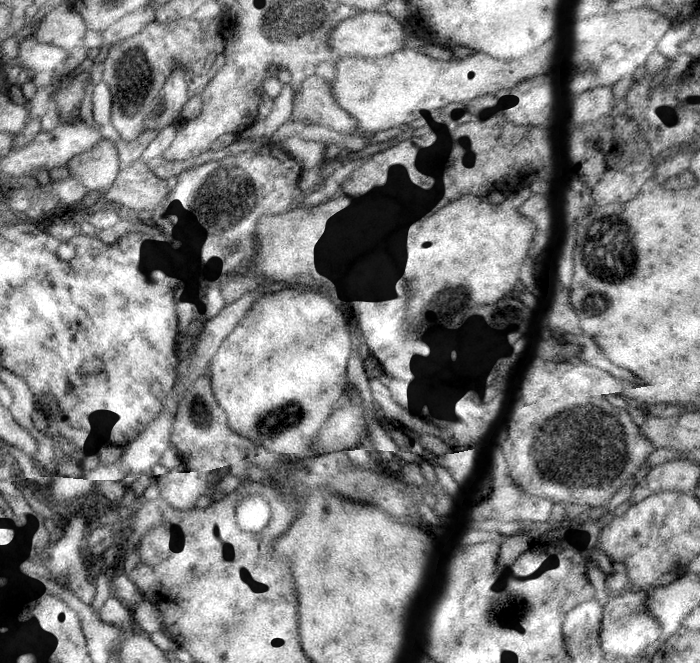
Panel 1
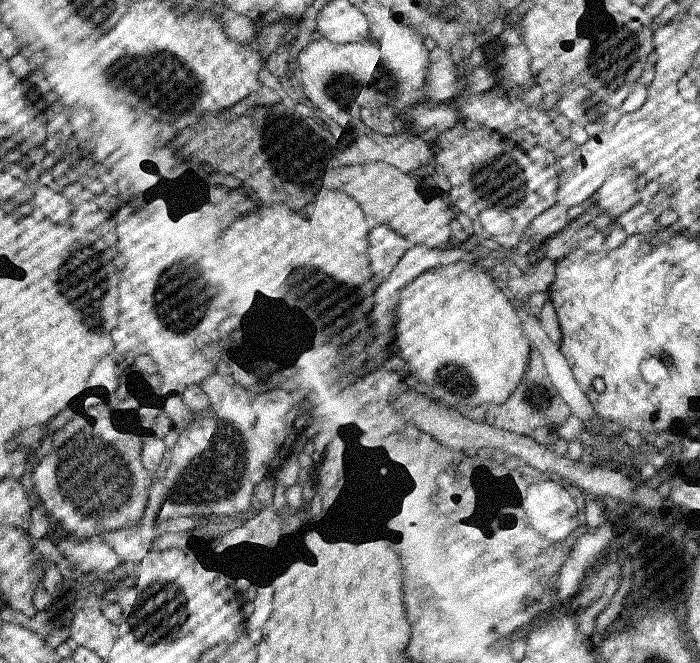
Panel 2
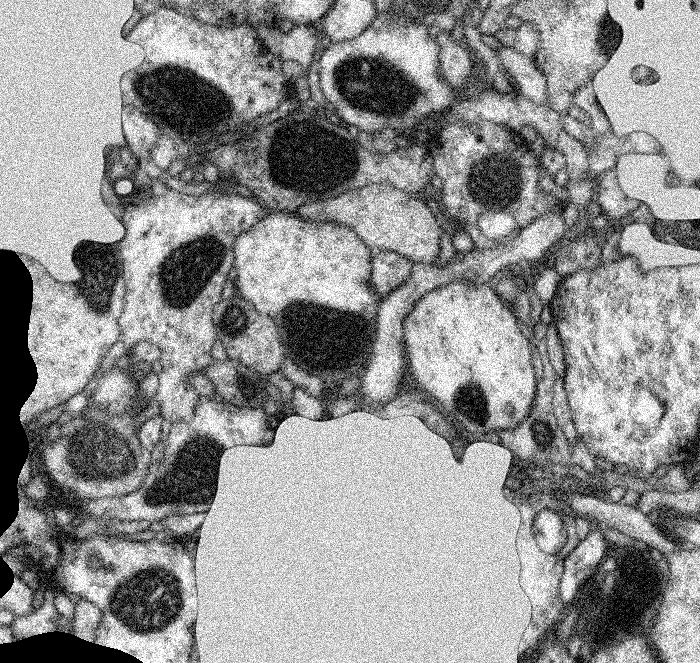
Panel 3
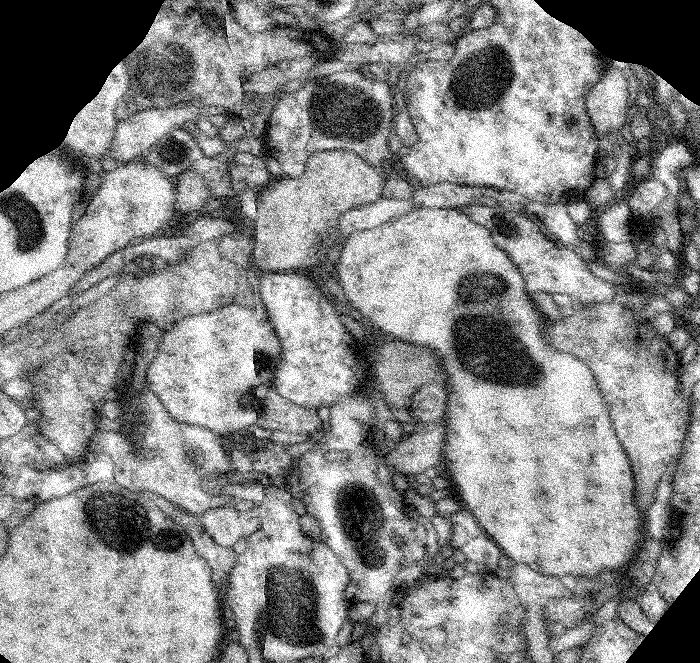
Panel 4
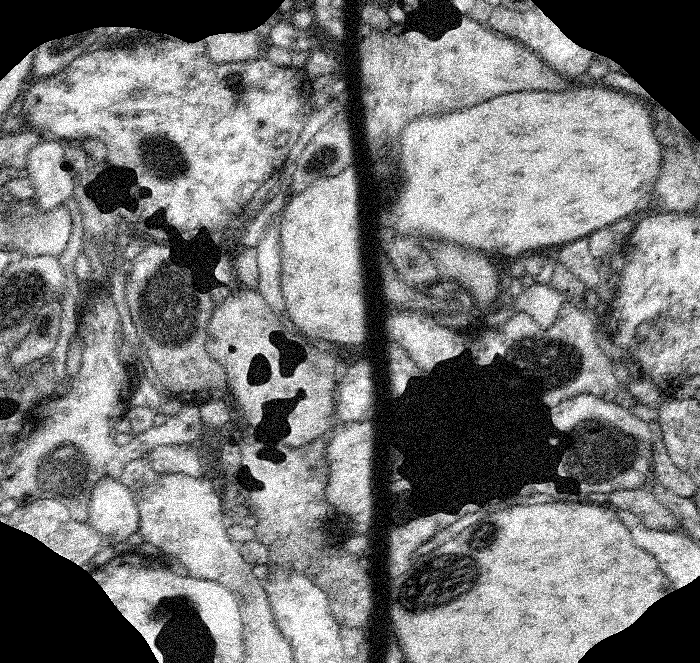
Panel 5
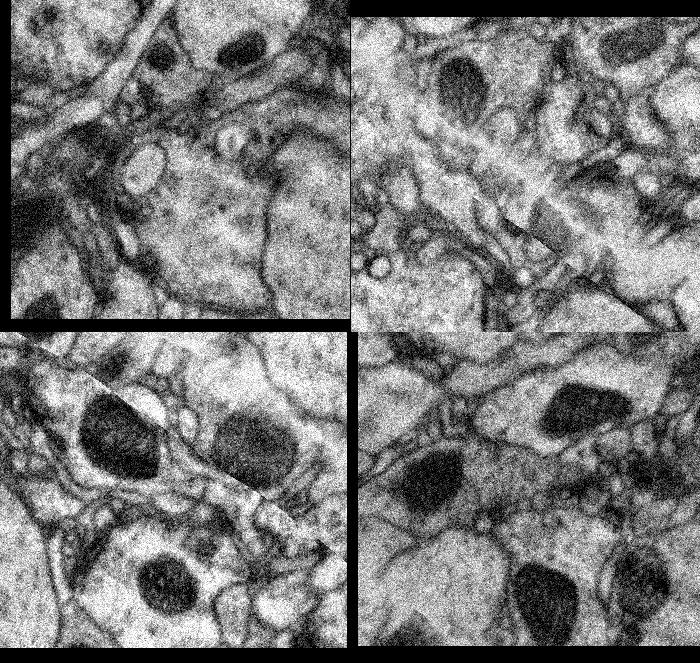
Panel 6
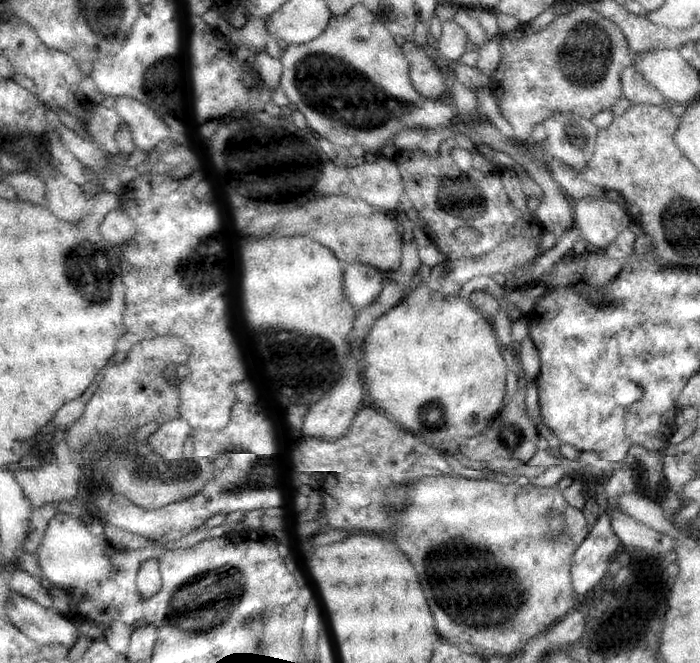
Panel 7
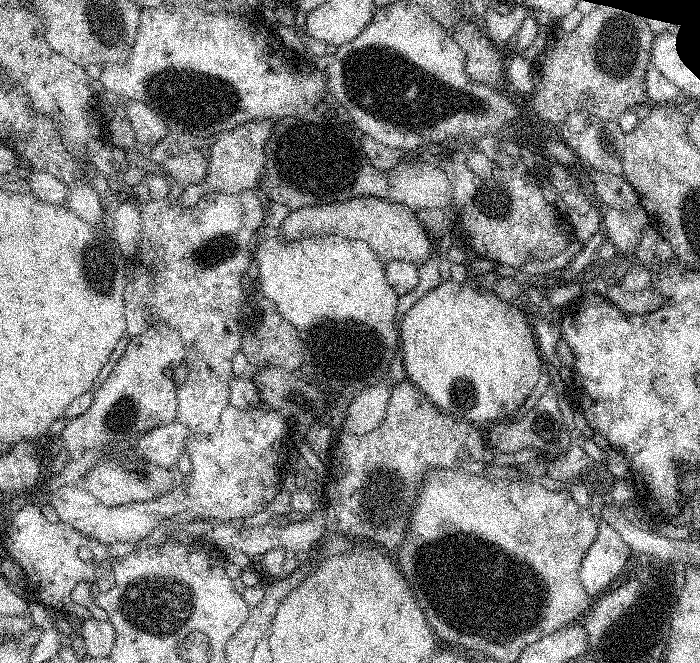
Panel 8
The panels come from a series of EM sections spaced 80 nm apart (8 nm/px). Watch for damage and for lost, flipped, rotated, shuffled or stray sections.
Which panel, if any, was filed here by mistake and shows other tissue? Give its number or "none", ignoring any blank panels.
none

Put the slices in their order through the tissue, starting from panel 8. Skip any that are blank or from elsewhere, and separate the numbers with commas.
8, 7, 3, 2, 6, 1, 5, 4

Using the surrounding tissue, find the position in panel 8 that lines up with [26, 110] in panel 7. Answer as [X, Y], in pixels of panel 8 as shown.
[29, 110]

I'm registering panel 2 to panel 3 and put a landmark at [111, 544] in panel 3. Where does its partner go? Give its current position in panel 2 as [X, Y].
[113, 587]

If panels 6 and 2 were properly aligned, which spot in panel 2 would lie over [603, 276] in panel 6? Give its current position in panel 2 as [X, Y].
[464, 230]

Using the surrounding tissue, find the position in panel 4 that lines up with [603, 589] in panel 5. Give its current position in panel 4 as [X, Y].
[123, 651]

